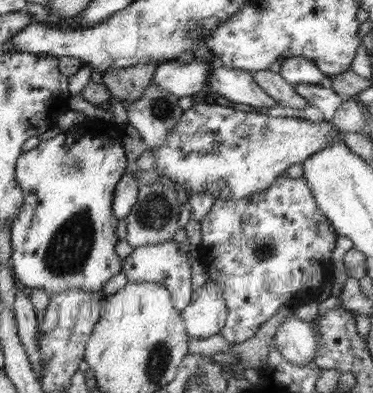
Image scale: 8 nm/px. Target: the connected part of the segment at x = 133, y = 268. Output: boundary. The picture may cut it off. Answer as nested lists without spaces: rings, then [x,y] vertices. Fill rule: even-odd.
[[[162,243],[134,248],[134,251],[123,260],[122,271],[126,274],[128,283],[148,282],[164,285],[172,296],[174,308],[181,312],[194,298],[190,265],[187,255],[182,255],[176,247]]]

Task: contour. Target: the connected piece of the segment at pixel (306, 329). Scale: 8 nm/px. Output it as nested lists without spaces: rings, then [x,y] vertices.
[[[294,316],[284,318],[277,328],[273,339],[275,348],[290,364],[302,366],[313,362],[318,347],[312,322],[296,319]]]

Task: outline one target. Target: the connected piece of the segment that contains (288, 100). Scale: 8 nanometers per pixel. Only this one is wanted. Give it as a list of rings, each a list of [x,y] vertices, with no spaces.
[[[271,70],[259,71],[250,73],[252,80],[258,83],[260,88],[266,91],[268,96],[271,96],[277,104],[286,108],[294,108],[302,112],[306,106],[310,106],[311,102],[302,98],[294,87],[286,80],[283,80],[279,74],[271,72]]]

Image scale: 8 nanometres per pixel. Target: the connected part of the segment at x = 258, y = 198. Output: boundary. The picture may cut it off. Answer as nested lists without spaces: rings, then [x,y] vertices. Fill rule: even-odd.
[[[278,177],[262,192],[241,199],[217,198],[207,215],[199,222],[202,239],[198,259],[210,274],[210,282],[222,288],[228,308],[227,322],[220,335],[232,344],[241,344],[256,335],[258,328],[276,315],[280,308],[318,301],[332,274],[332,252],[336,232],[312,196],[304,177]]]

